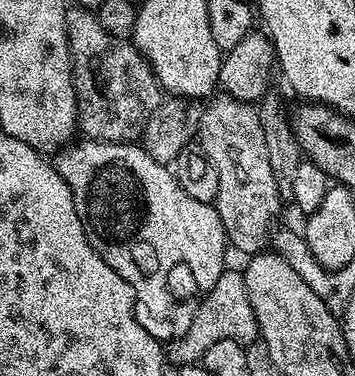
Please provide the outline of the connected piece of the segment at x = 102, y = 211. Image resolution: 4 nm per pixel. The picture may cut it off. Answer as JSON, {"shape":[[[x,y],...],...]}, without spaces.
{"shape":[[[91,139],[78,141],[65,145],[55,154],[54,168],[66,187],[70,187],[86,239],[96,254],[111,269],[118,271],[126,283],[130,283],[136,296],[136,318],[141,327],[161,343],[184,337],[201,299],[214,283],[218,283],[226,268],[226,238],[215,204],[192,199],[177,183],[173,170],[150,159],[139,144]]]}

